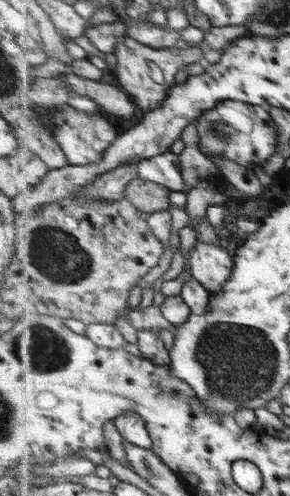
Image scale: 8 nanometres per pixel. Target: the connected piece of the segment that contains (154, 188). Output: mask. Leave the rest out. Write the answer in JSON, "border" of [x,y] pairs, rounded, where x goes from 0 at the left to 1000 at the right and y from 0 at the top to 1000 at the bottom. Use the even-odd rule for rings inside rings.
{"border":[[[490,357],[445,371],[431,391],[479,421],[514,431],[586,419],[593,385],[569,371],[552,371]]]}

